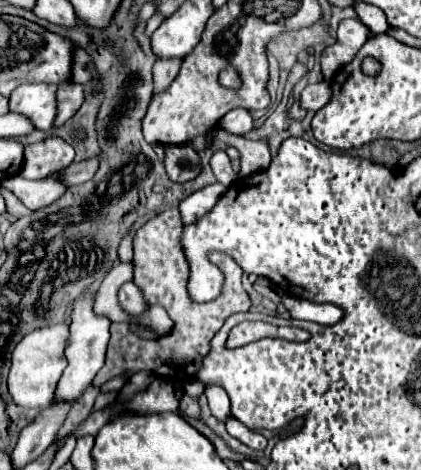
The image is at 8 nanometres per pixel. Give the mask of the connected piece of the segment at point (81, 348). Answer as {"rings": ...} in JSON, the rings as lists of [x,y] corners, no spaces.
{"rings":[[[82,295],[72,311],[72,323],[70,323],[70,345],[66,349],[66,357],[68,357],[68,367],[62,375],[62,379],[58,381],[58,389],[54,395],[54,401],[60,403],[76,403],[82,393],[86,391],[86,387],[92,383],[92,379],[96,377],[96,373],[102,369],[104,365],[104,353],[106,353],[106,345],[108,345],[108,337],[110,337],[110,319],[106,317],[98,317],[92,313],[92,297]]]}

